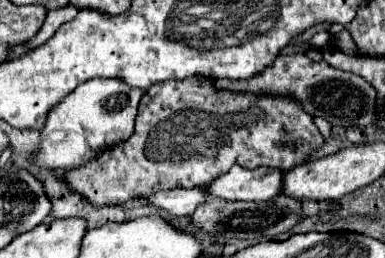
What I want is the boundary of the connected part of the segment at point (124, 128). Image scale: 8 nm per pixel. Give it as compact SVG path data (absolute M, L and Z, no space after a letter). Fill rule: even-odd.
M100 77L84 81L48 111L40 131L38 151L32 153L30 163L62 171L78 169L114 145L128 141L134 133L134 117L142 95L142 89L132 89L130 85L124 85L124 81L108 81Z

